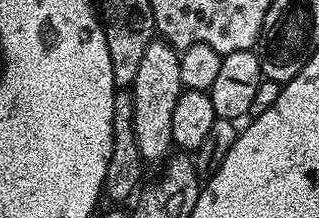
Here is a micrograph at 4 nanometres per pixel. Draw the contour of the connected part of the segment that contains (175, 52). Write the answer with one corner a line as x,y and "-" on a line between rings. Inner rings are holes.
155,37
148,45
136,81
132,88
134,97
134,132
136,145
147,164
161,164
171,154
174,147
172,137
172,113
176,101
180,101
184,88
180,81
180,51
161,37

